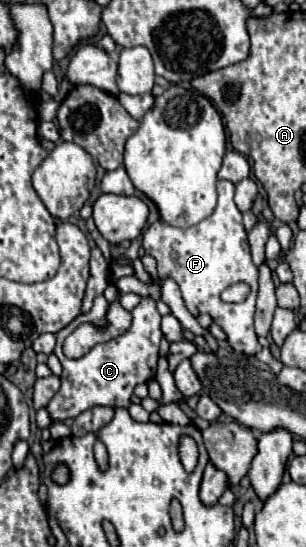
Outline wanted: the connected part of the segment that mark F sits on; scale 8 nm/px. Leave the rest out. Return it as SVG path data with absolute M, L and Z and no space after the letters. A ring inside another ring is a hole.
M219 181L217 193L219 201L215 211L193 227L171 227L161 221L155 221L147 233L143 235L143 249L157 261L159 277L171 277L177 281L183 301L191 315L197 317L199 313L209 313L213 323L217 323L225 335L227 343L245 355L257 355L261 345L257 341L253 329L253 315L255 315L255 297L257 297L257 267L251 261L247 231L243 229L241 211L233 203L233 183ZM235 283L247 283L251 287L249 295L241 303L225 303L219 299L219 293Z

